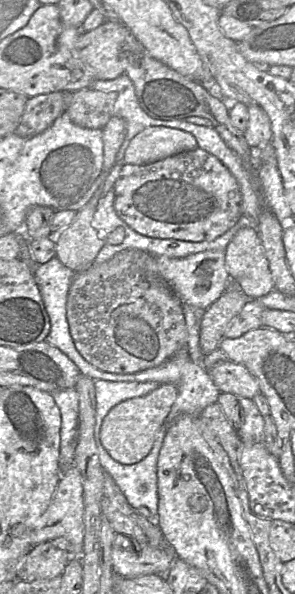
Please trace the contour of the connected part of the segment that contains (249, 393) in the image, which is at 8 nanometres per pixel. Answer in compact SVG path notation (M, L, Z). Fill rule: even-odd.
M225 360L215 364L207 372L221 392L249 399L261 392L258 380L243 364Z

